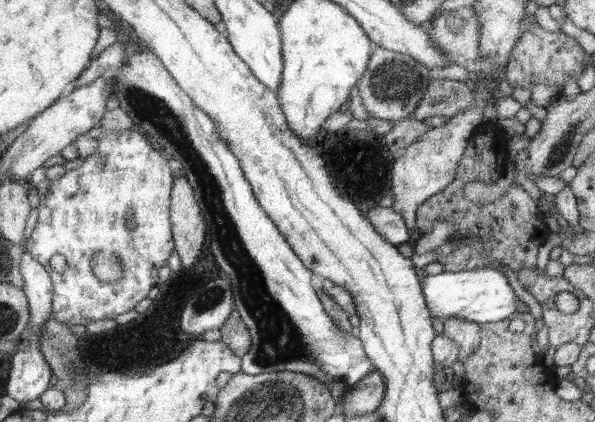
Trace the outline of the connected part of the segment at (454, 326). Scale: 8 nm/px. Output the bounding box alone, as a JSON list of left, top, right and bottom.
[443,318,482,363]

